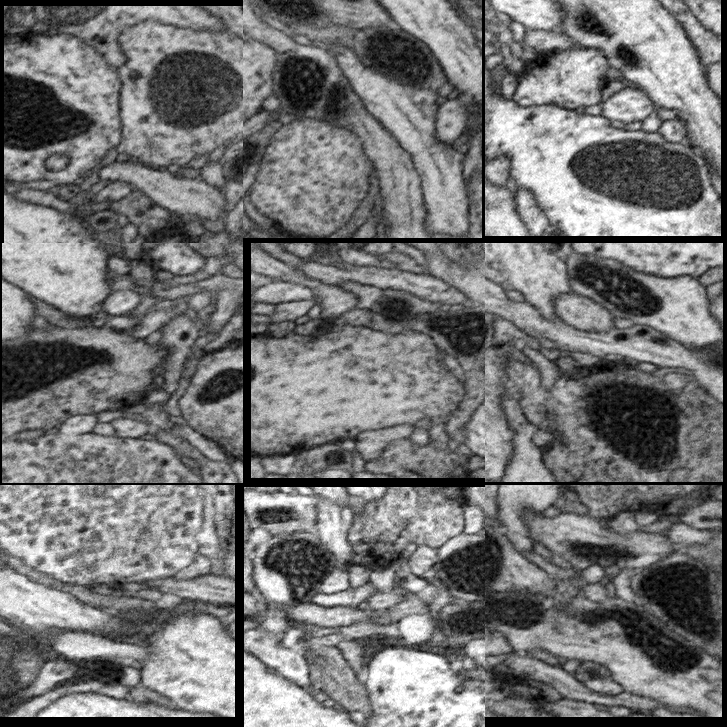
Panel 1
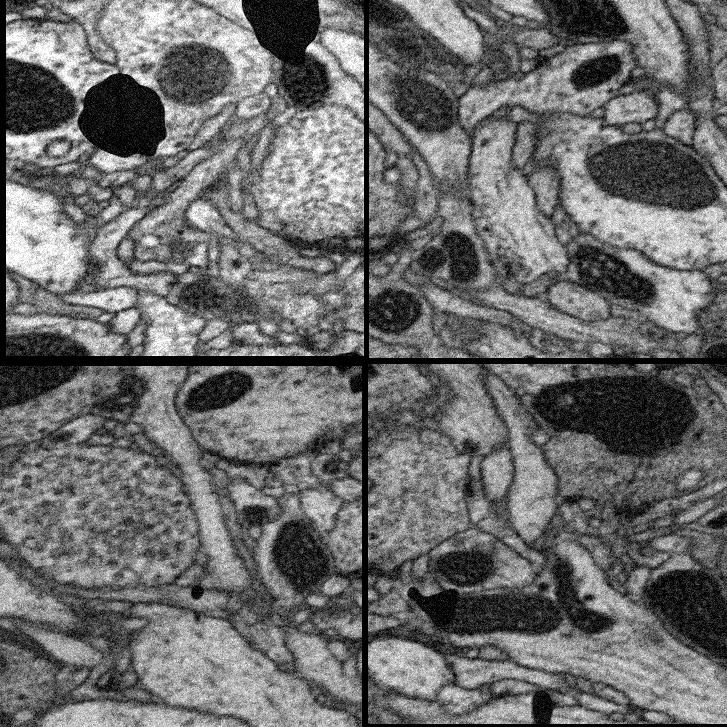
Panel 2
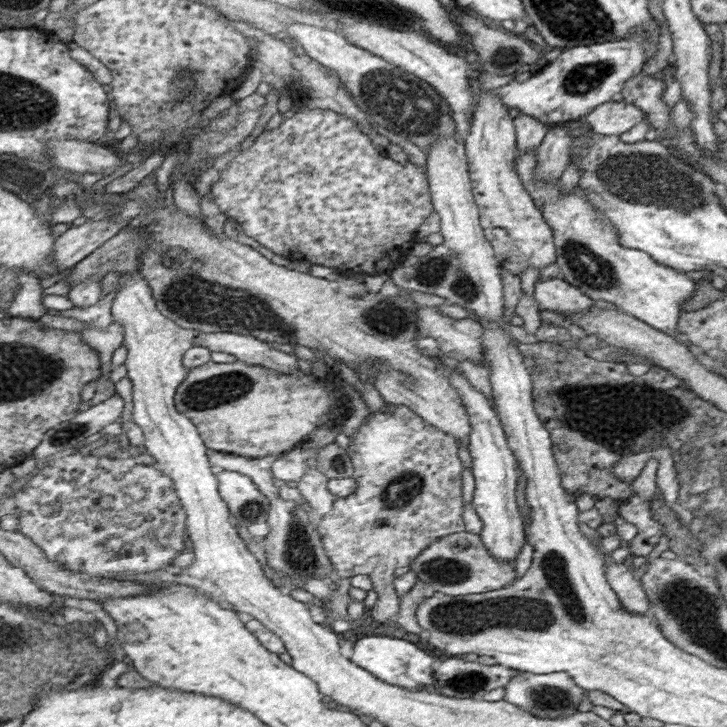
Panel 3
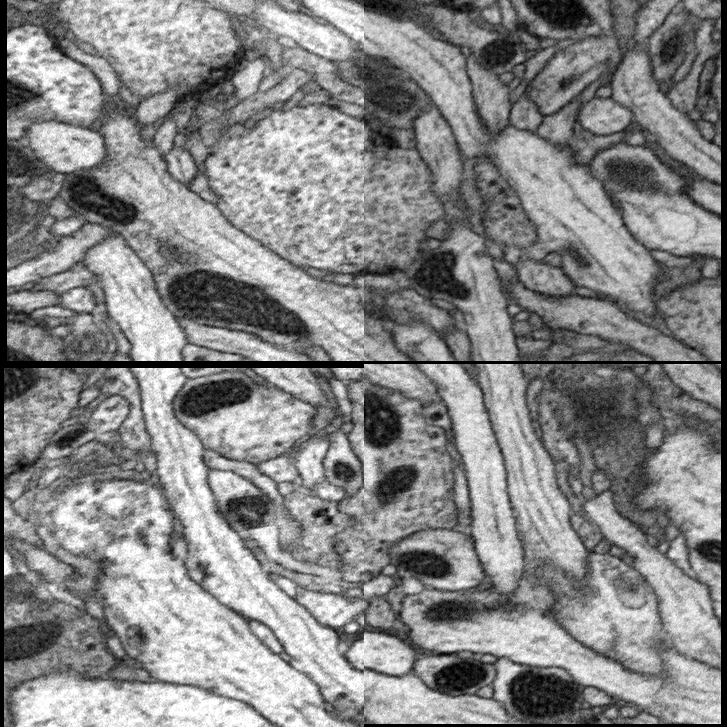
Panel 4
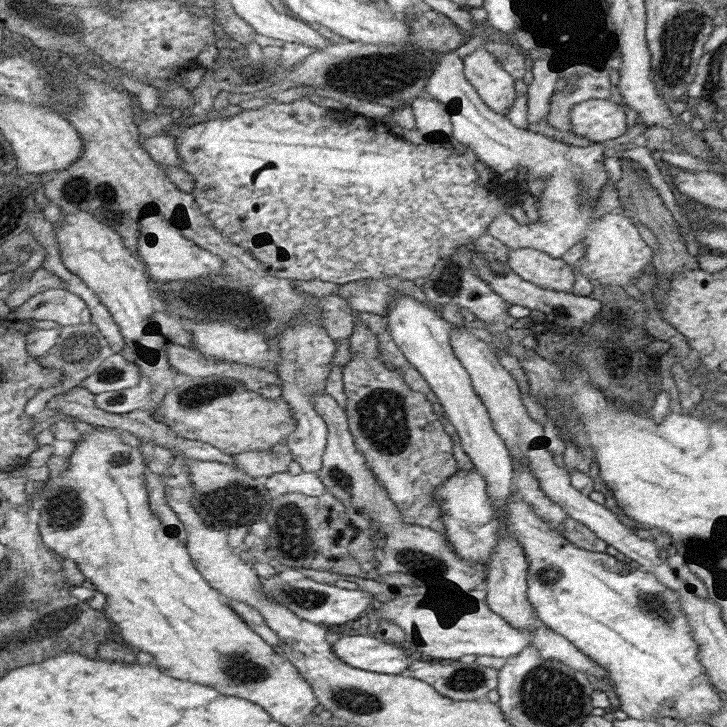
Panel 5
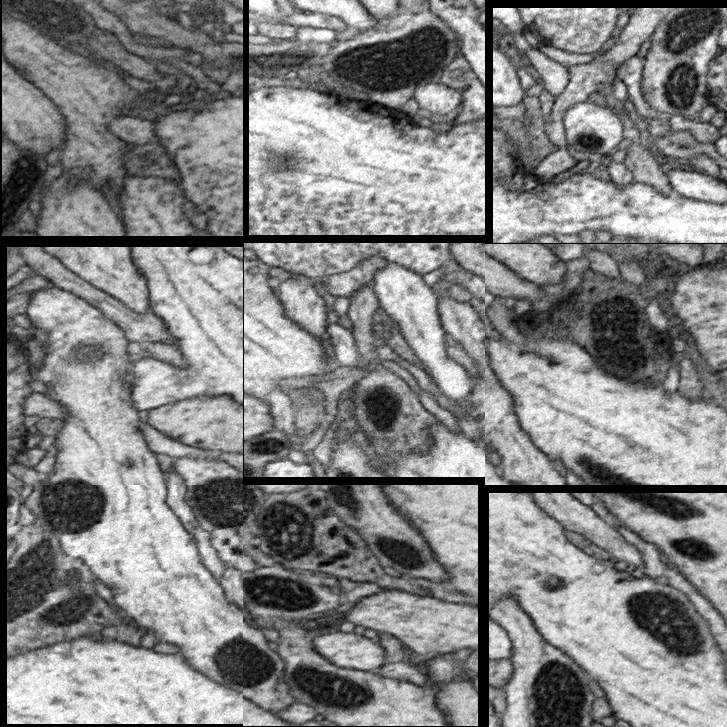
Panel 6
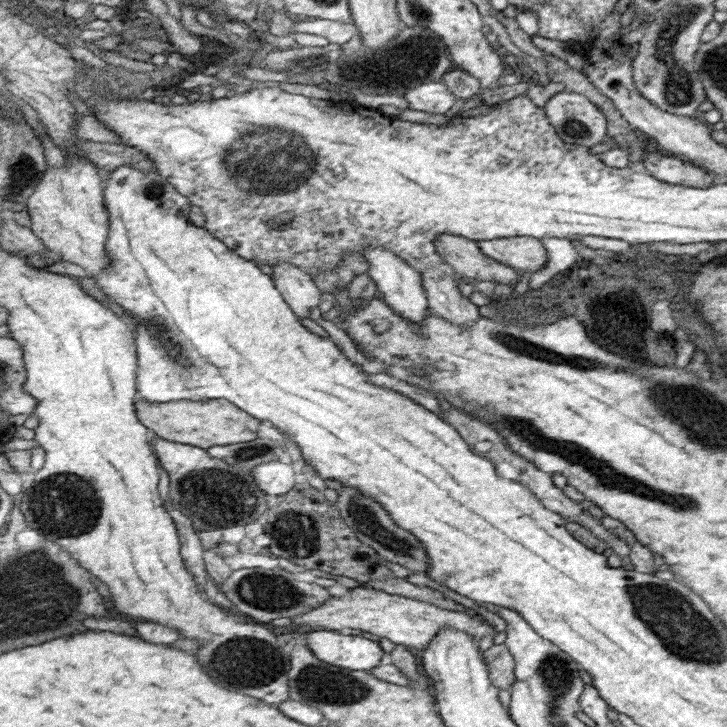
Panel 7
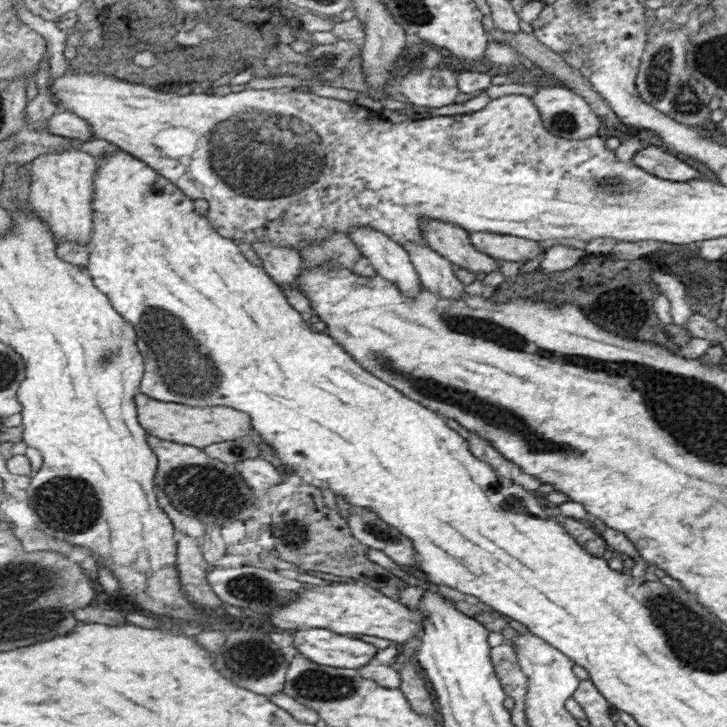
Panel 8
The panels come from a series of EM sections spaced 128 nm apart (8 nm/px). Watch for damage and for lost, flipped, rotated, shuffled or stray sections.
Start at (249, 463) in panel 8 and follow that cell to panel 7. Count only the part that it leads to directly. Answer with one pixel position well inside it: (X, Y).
(275, 478)

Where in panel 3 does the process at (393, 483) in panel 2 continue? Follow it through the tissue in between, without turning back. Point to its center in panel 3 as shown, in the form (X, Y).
(409, 491)

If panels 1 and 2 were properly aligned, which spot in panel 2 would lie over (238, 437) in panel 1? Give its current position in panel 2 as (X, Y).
(234, 441)

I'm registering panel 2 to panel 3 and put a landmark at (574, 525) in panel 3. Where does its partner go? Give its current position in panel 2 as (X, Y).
(578, 522)

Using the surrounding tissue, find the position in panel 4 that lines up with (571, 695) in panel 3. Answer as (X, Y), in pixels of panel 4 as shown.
(564, 691)

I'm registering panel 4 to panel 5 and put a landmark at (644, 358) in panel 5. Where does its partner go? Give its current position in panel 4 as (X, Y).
(638, 355)

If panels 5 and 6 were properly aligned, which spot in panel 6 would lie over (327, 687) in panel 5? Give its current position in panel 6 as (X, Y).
(320, 685)

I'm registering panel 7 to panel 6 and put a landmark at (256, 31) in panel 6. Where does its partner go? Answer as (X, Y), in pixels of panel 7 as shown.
(250, 39)

